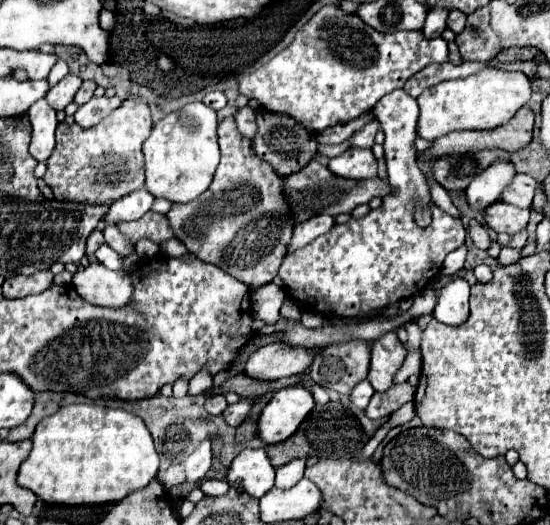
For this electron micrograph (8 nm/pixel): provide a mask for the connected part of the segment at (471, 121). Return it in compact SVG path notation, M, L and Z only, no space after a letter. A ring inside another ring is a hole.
M482 69L466 79L442 81L426 89L418 97L420 119L418 135L436 141L438 137L460 129L494 129L508 123L520 107L532 97L532 83L524 73L508 73L500 69Z

